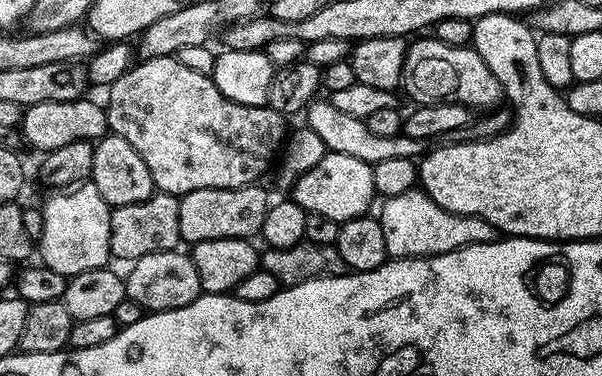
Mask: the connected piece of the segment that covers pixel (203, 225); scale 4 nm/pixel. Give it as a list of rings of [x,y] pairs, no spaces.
[[[258,183],[243,188],[202,188],[179,197],[177,226],[180,241],[188,245],[209,242],[209,238],[241,238],[246,240],[262,233],[269,207],[267,192]]]

